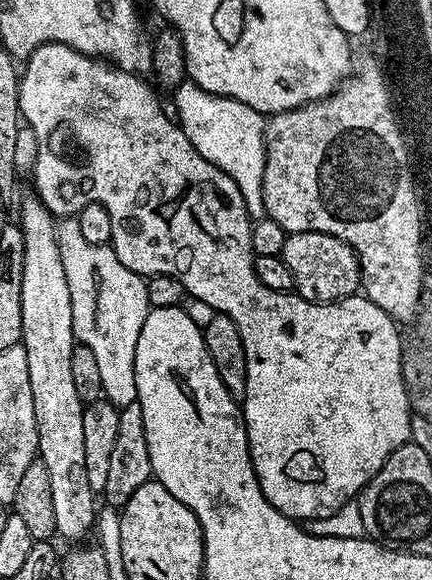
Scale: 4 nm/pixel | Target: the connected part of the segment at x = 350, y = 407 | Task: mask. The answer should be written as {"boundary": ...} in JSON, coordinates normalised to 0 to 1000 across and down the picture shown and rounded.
{"boundary":[[[127,71],[83,81],[83,88],[74,88],[74,95],[58,100],[56,117],[46,126],[46,202],[58,214],[60,209],[69,214],[69,222],[79,228],[79,243],[88,248],[88,259],[79,264],[76,331],[125,371],[178,369],[181,362],[201,352],[204,341],[208,347],[229,347],[250,364],[250,378],[259,378],[255,421],[264,424],[278,453],[287,453],[296,467],[315,467],[340,481],[363,474],[398,476],[417,484],[442,514],[470,517],[498,540],[528,543],[528,550],[546,557],[556,584],[565,584],[569,614],[569,755],[579,766],[579,790],[597,821],[602,847],[611,847],[611,860],[620,860],[620,867],[639,874],[639,881],[648,881],[662,891],[678,891],[692,902],[750,895],[771,888],[775,881],[787,881],[787,874],[796,874],[801,864],[822,862],[836,852],[838,841],[870,819],[870,812],[889,805],[898,784],[907,784],[907,778],[951,759],[954,707],[949,684],[940,679],[940,657],[931,650],[928,593],[924,579],[917,578],[914,557],[898,540],[870,529],[870,522],[861,522],[843,509],[801,512],[775,524],[736,524],[706,519],[683,503],[650,505],[630,502],[630,495],[611,495],[588,466],[588,443],[579,426],[583,376],[569,364],[556,322],[546,322],[542,310],[516,291],[456,264],[426,233],[421,217],[391,193],[384,197],[375,190],[359,148],[345,138],[326,140],[319,129],[299,119],[257,116],[243,103],[206,98],[162,78],[141,78]]]}

